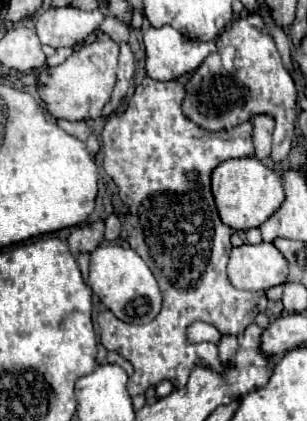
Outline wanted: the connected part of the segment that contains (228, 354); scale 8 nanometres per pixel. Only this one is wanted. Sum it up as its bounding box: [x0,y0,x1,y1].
[219,336,237,366]

